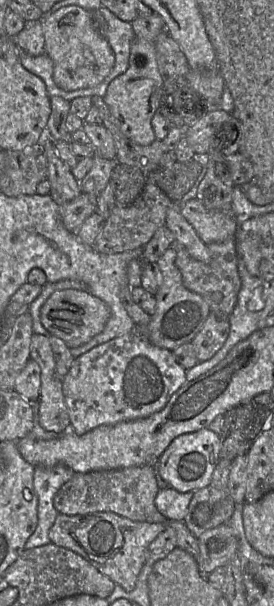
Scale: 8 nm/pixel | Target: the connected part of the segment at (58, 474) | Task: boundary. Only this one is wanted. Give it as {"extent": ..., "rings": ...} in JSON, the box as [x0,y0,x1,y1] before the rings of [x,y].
{"extent":[25,464,73,549],"rings":[[[57,464],[52,467],[37,466],[34,472],[34,489],[38,496],[38,522],[35,531],[25,543],[26,549],[50,543],[49,531],[54,524],[58,511],[53,498],[59,488],[73,475],[70,467]]]}

